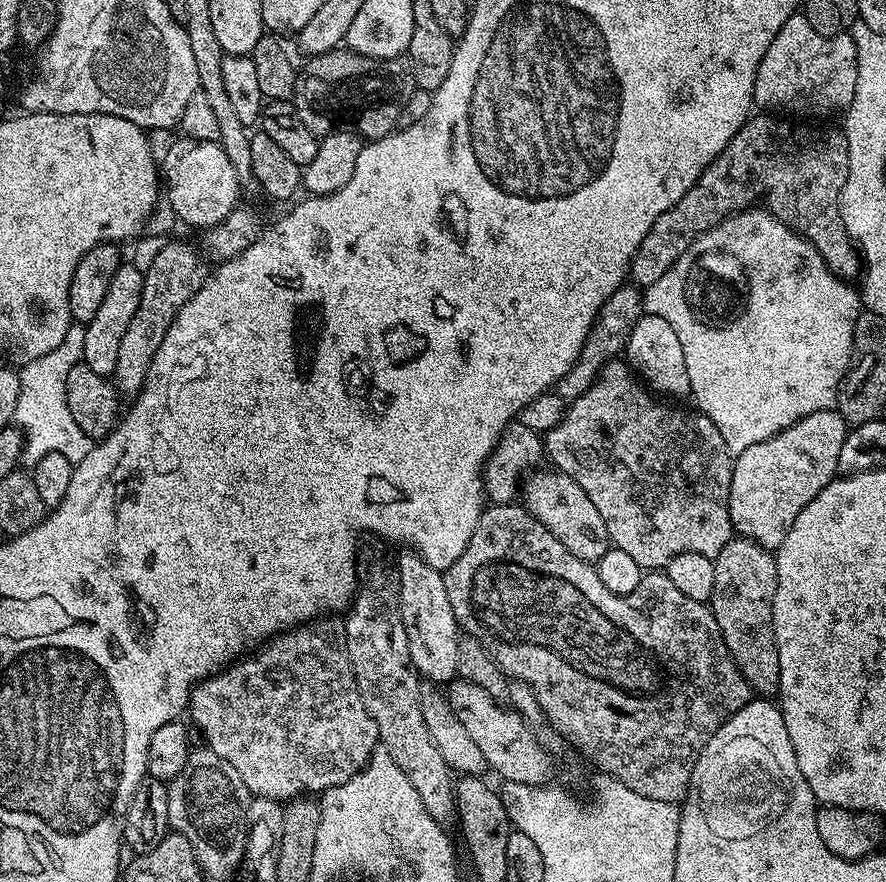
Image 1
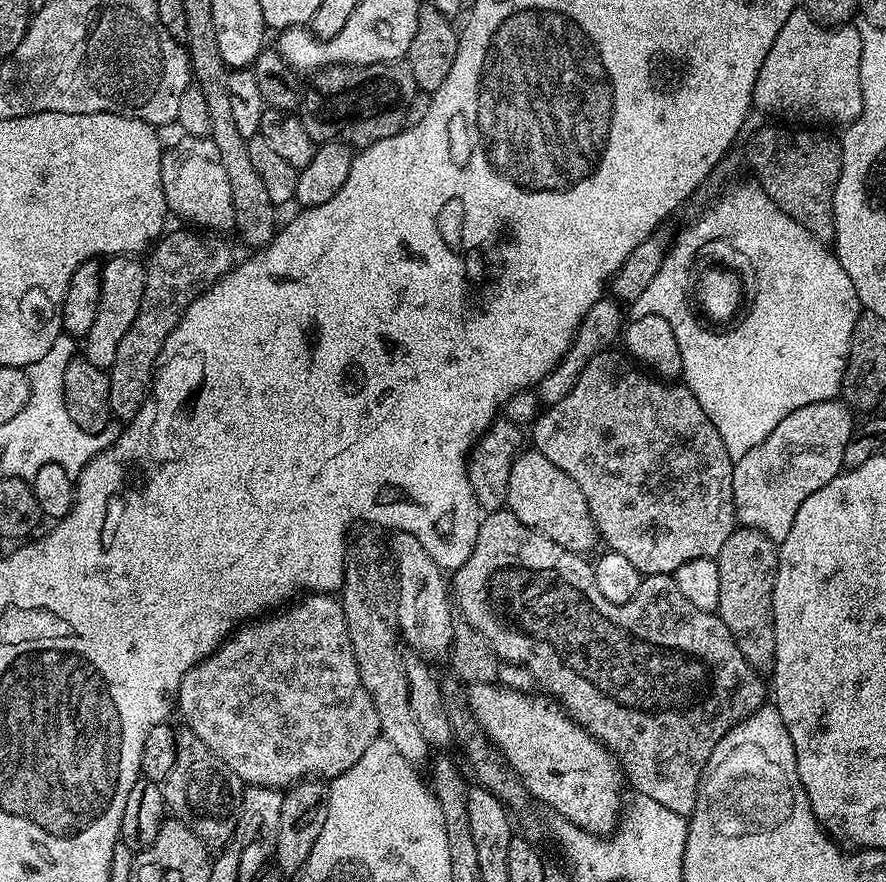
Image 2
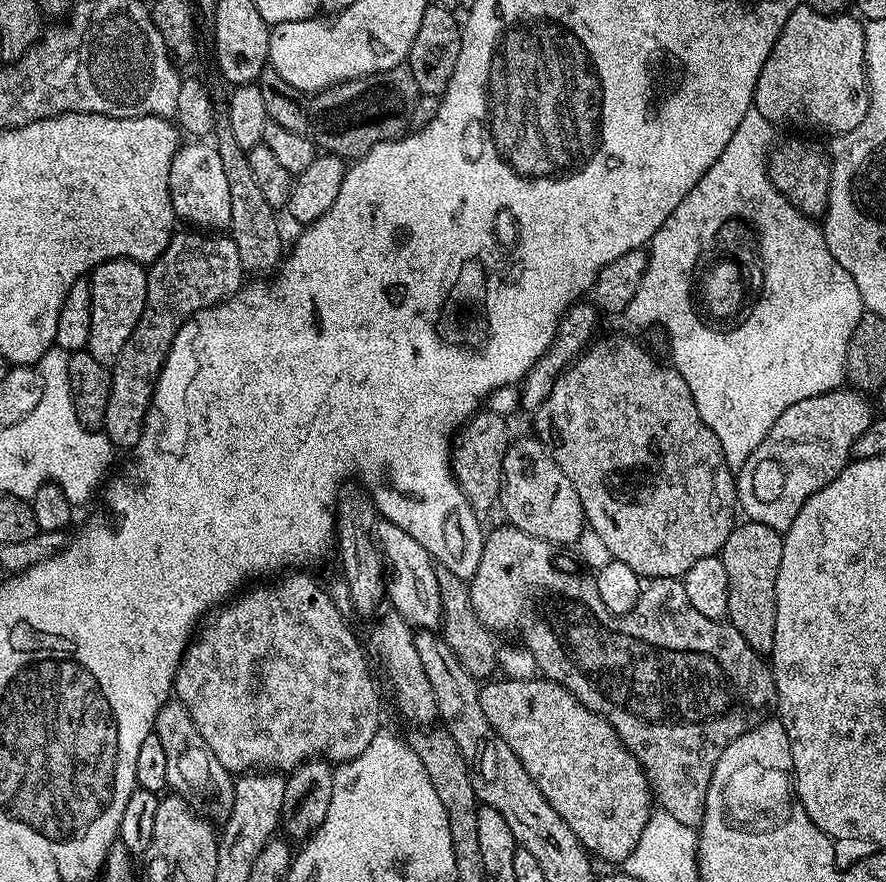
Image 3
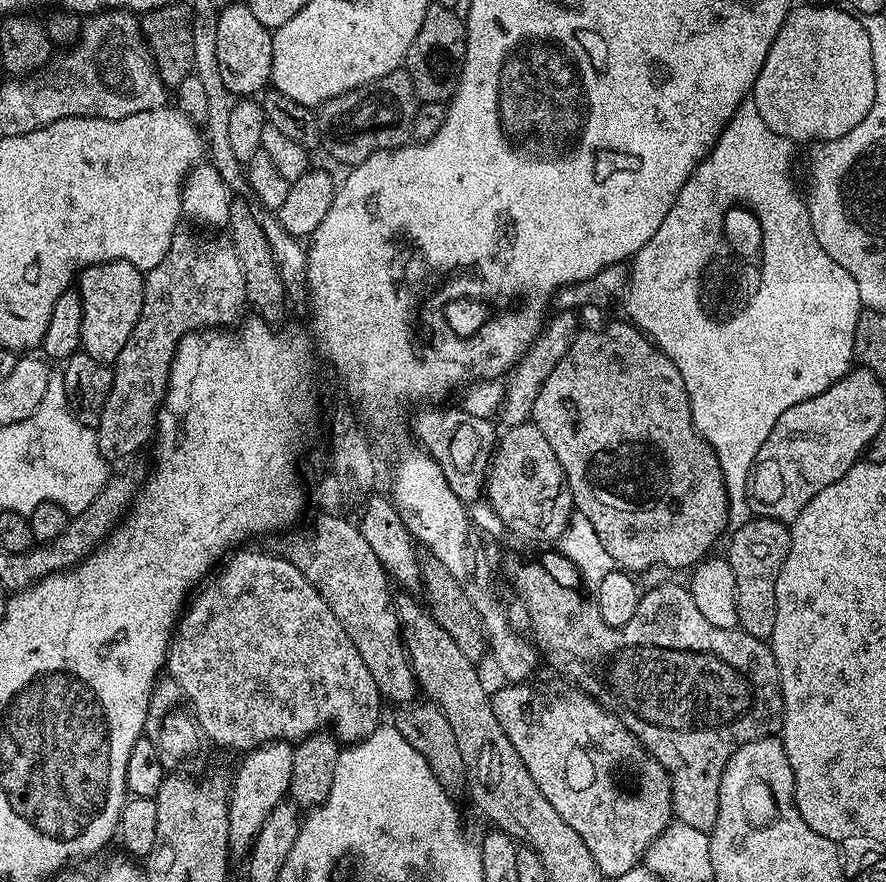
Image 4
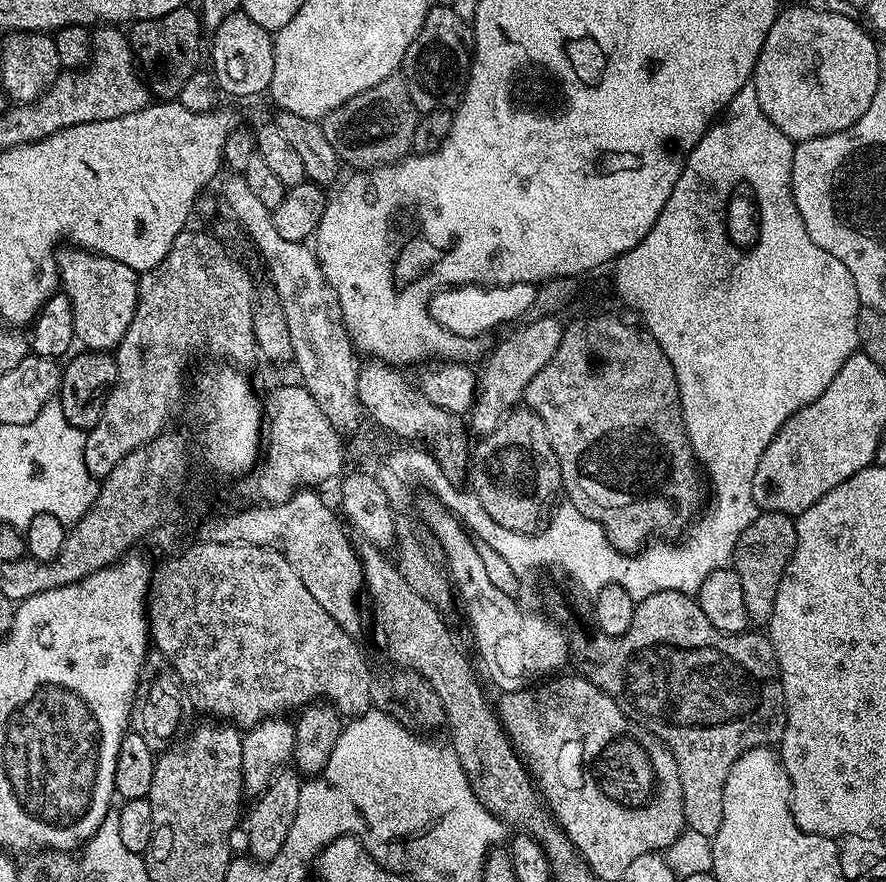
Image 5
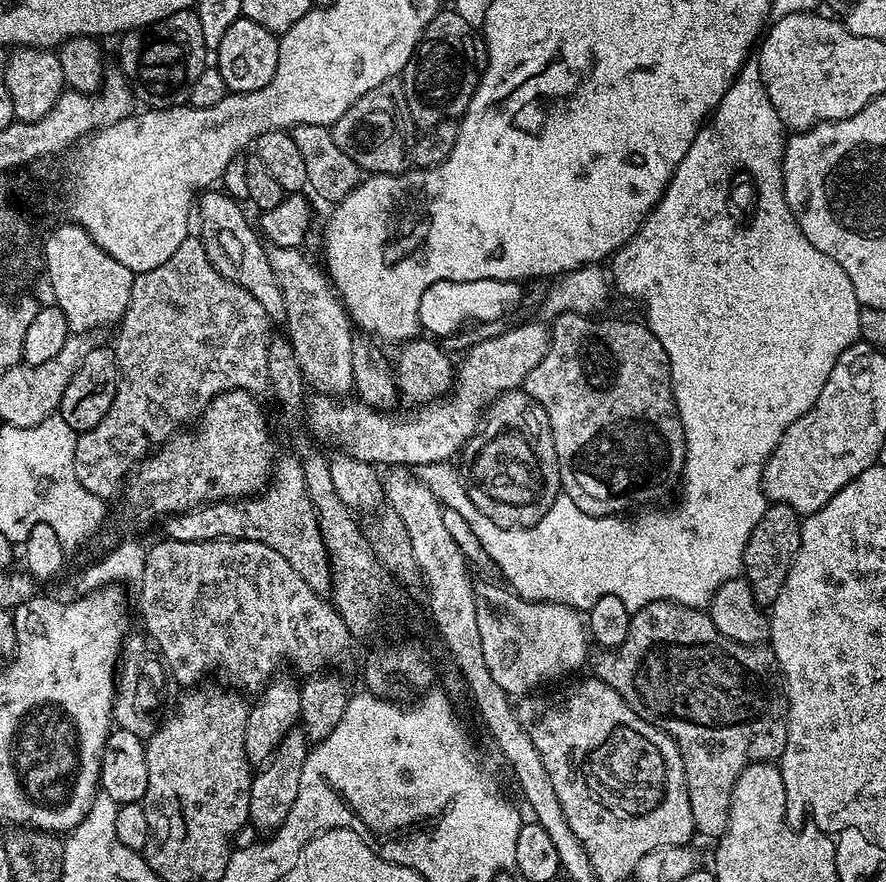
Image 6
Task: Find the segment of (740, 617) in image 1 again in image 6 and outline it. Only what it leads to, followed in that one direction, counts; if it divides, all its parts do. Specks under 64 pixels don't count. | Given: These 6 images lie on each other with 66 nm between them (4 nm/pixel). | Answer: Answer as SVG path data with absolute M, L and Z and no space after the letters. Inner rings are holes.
M769 503L766 514L762 514L762 522L758 522L754 534L750 536L750 542L746 544L743 575L761 606L771 606L778 594L782 594L786 574L790 574L790 566L798 554L801 523L800 513L790 506Z

